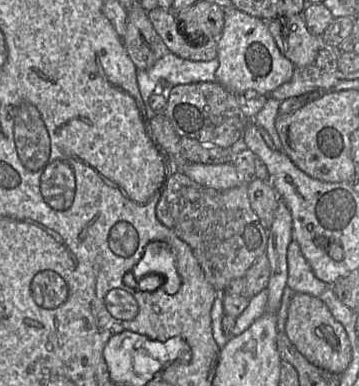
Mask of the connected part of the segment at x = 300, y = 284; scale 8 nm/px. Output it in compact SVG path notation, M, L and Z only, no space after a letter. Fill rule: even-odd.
M291 241L289 244L287 256L289 262L289 280L287 286L296 293L306 293L319 297L327 288L330 288L330 285L315 276L296 241Z

